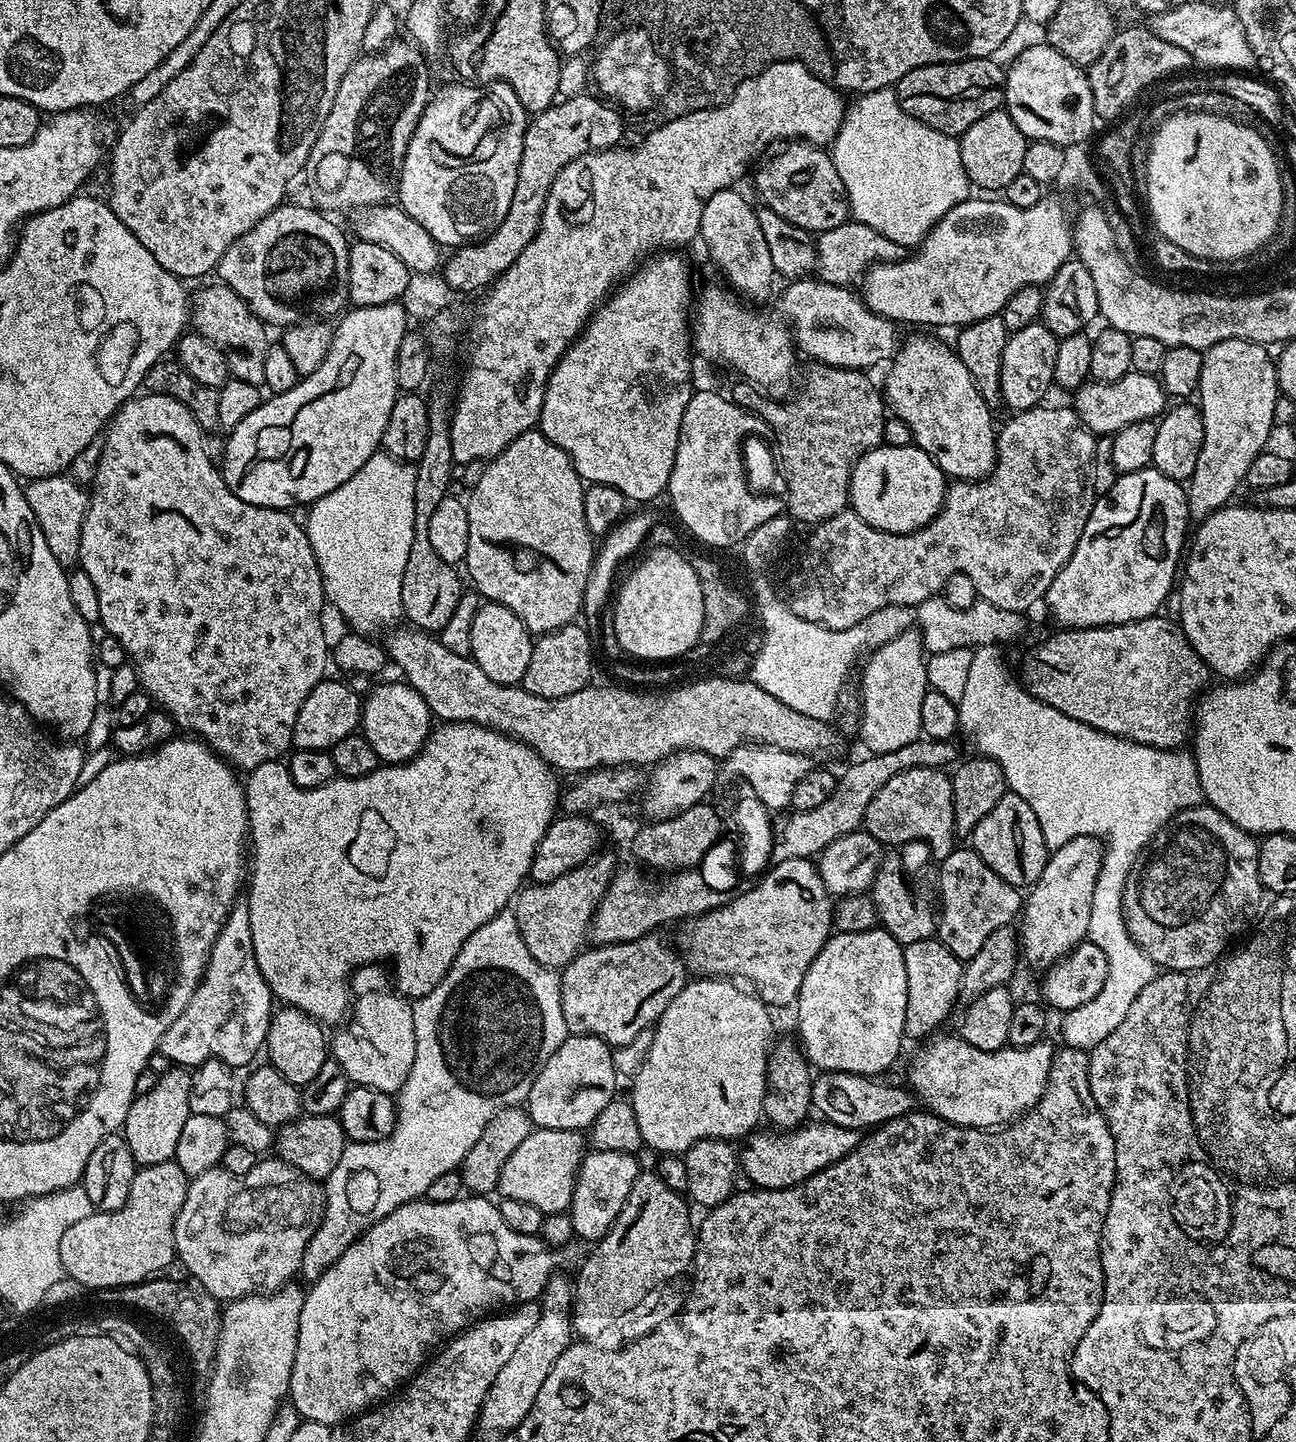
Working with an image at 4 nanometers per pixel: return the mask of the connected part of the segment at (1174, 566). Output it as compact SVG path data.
M1151 466L1117 475L1108 493L1095 497L1090 518L1086 518L1086 530L1082 530L1082 538L1078 538L1070 562L1066 562L1054 582L1050 582L1050 590L1043 599L1043 603L1048 604L1049 614L1064 630L1138 622L1157 615L1163 609L1160 607L1164 599L1171 592L1173 595L1189 535L1188 527L1187 494L1181 481L1166 478L1166 474Z

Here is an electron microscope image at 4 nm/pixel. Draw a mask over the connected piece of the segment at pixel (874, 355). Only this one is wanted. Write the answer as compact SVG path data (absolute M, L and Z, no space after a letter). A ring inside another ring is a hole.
M812 278L785 283L780 296L779 315L794 333L794 342L803 355L805 352L813 356L811 359L817 364L861 370L872 370L875 364L891 361L902 343L897 321L870 310L851 287L808 279Z

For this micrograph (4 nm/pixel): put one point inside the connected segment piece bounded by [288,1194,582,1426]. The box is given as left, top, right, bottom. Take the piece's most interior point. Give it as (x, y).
(429, 1270)

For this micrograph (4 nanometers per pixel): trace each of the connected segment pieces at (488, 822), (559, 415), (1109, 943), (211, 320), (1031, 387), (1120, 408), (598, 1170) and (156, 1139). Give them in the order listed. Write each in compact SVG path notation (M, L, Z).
M444 722L439 726L433 727L432 731L428 734L428 740L424 744L424 749L422 749L415 758L405 762L405 764L381 766L373 770L370 774L366 774L357 780L349 776L333 778L330 783L322 785L321 788L300 788L297 786L290 778L290 770L288 769L287 763L281 762L280 760L262 762L262 766L254 766L253 768L247 769L243 786L246 806L248 807L248 834L251 844L250 875L246 880L246 896L248 892L246 903L248 905L248 913L250 914L250 930L254 934L254 958L258 962L258 970L262 970L262 978L266 978L268 989L271 990L273 997L275 997L281 1005L288 1005L300 1011L304 1011L306 1015L312 1016L313 1019L319 1021L320 1024L324 1026L329 1026L329 1024L332 1024L331 1026L336 1026L339 1025L350 1012L350 977L352 973L355 972L356 969L364 967L366 964L380 964L381 962L385 962L384 960L392 960L390 976L394 981L396 991L399 992L401 996L405 998L419 998L426 994L430 994L434 990L434 986L438 982L442 982L442 978L450 970L450 966L454 962L458 950L462 950L466 938L470 938L470 934L474 934L474 930L478 930L478 926L490 922L490 918L494 918L499 912L505 911L505 909L513 903L514 897L519 893L520 889L525 887L526 881L529 879L528 871L532 865L534 850L538 850L538 842L542 842L546 830L558 816L558 805L561 803L562 797L562 785L560 786L556 779L558 779L558 776L552 765L547 764L529 744L524 744L520 740L515 740L513 736L505 736L502 732L495 732L492 728L487 728L481 724L471 724L470 722L462 722L461 724Z
M661 250L645 259L609 295L608 299L592 313L592 317L585 324L583 332L572 341L572 345L564 352L564 357L557 362L556 369L550 374L544 401L540 410L538 431L542 433L554 446L566 450L572 459L572 465L581 480L588 484L614 486L614 490L622 490L622 494L630 502L636 500L652 500L655 496L665 495L670 482L670 470L674 470L674 454L678 450L678 434L682 430L682 414L686 414L686 402L690 402L694 391L692 385L692 360L694 361L694 345L690 331L690 309L694 304L694 288L688 277L688 264L680 257L676 250Z
M987 644L973 651L973 662L970 665L970 671L967 673L966 686L963 687L960 700L956 702L958 718L960 719L960 732L964 734L966 732L972 732L972 744L976 747L975 751L979 755L989 756L991 760L998 762L998 766L1002 766L1002 774L1008 783L1008 791L1018 794L1018 798L1022 798L1022 802L1027 802L1030 805L1030 810L1034 810L1034 818L1038 818L1038 826L1042 826L1042 838L1046 838L1046 846L1049 850L1066 846L1066 842L1070 842L1079 836L1094 836L1104 845L1102 870L1098 874L1098 886L1094 886L1094 902L1090 906L1090 926L1088 927L1087 939L1092 940L1094 946L1099 946L1102 949L1102 954L1106 954L1106 966L1108 967L1106 970L1106 983L1102 985L1102 990L1098 990L1098 995L1090 998L1090 1002L1085 1002L1083 1006L1078 1006L1074 1010L1065 1012L1059 1017L1060 1036L1064 1039L1063 1043L1070 1048L1091 1050L1098 1046L1098 1042L1106 1042L1106 1038L1110 1038L1110 1034L1114 1034L1114 1030L1118 1030L1118 1025L1126 1019L1126 1013L1130 1010L1130 1006L1134 1006L1134 998L1138 998L1138 994L1142 994L1142 990L1146 990L1146 986L1150 986L1150 982L1154 982L1154 978L1158 975L1158 969L1154 961L1140 949L1138 942L1134 942L1134 938L1128 933L1128 927L1124 921L1124 887L1128 881L1128 875L1132 872L1132 867L1141 859L1139 857L1140 851L1143 853L1147 849L1148 843L1179 812L1187 808L1197 808L1199 804L1205 803L1202 782L1198 778L1196 758L1191 751L1155 748L1154 746L1146 746L1133 740L1127 740L1121 736L1106 734L1102 730L1094 730L1090 726L1086 726L1082 722L1078 722L1074 718L1070 718L1066 714L1054 710L1054 706L1036 700L1029 694L1027 688L1021 686L1017 681L1017 685L1012 681L1012 676L1008 673L1007 666L1004 665L1004 656L1000 652L1002 652L1002 648L999 644Z
M215 283L209 288L202 289L197 296L195 293L191 297L191 327L228 353L228 370L235 379L263 385L266 373L262 366L266 362L266 350L270 343L269 329L263 320L252 313L250 306L246 306L246 302L238 298L234 290L228 288L227 284Z
M1042 322L1022 326L1022 330L1011 333L1006 342L1006 350L1002 350L1002 366L1000 367L1000 398L1003 407L1012 409L1013 413L1024 412L1028 408L1035 408L1040 400L1054 384L1054 361L1058 359L1058 346L1061 337L1055 336Z
M1127 372L1109 384L1089 382L1075 389L1076 404L1074 410L1080 415L1085 428L1097 437L1112 436L1121 432L1130 422L1156 420L1165 411L1166 393L1156 376L1147 376L1141 372Z
M592 1150L585 1155L576 1175L570 1209L573 1230L579 1239L595 1242L608 1233L626 1202L626 1194L630 1194L630 1186L640 1177L641 1171L639 1159L631 1152Z
M183 1066L169 1067L168 1071L159 1073L157 1081L152 1090L137 1096L133 1100L130 1110L124 1119L122 1135L126 1146L130 1146L130 1154L134 1154L137 1165L157 1164L173 1159L178 1146L178 1137L182 1134L182 1126L186 1118L192 1115L190 1110L190 1084L192 1072Z

